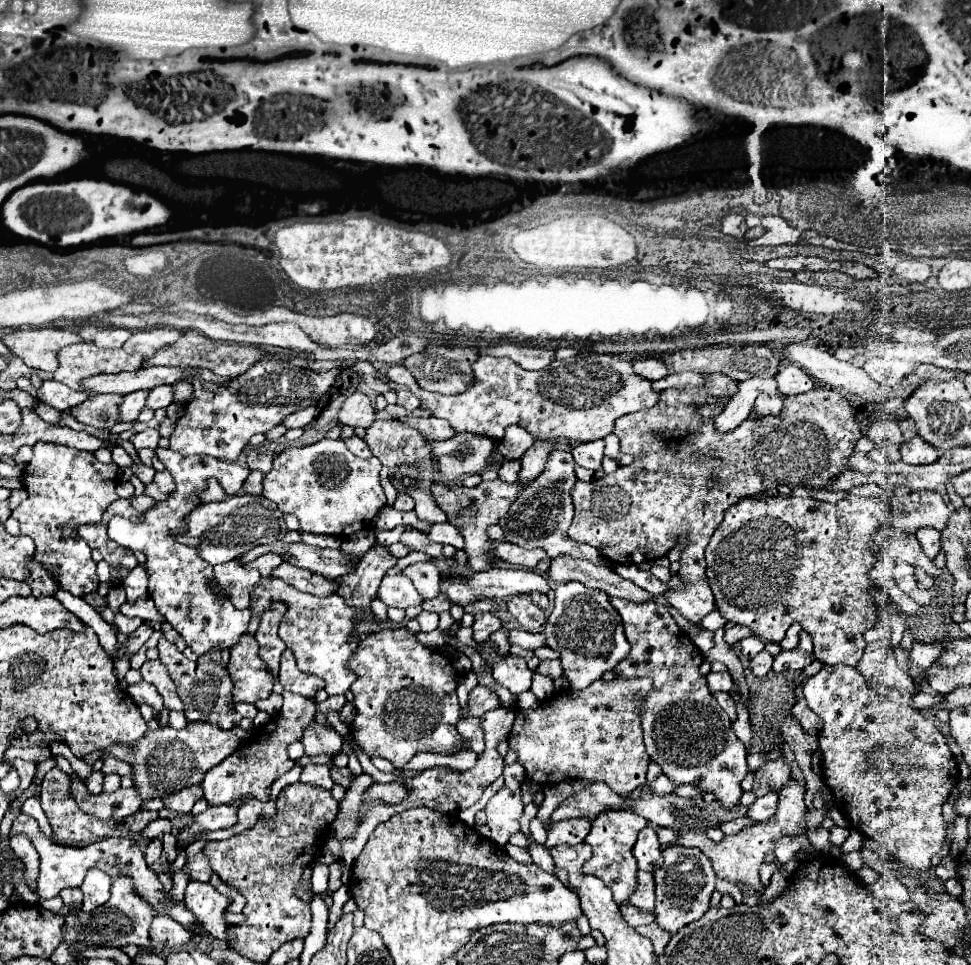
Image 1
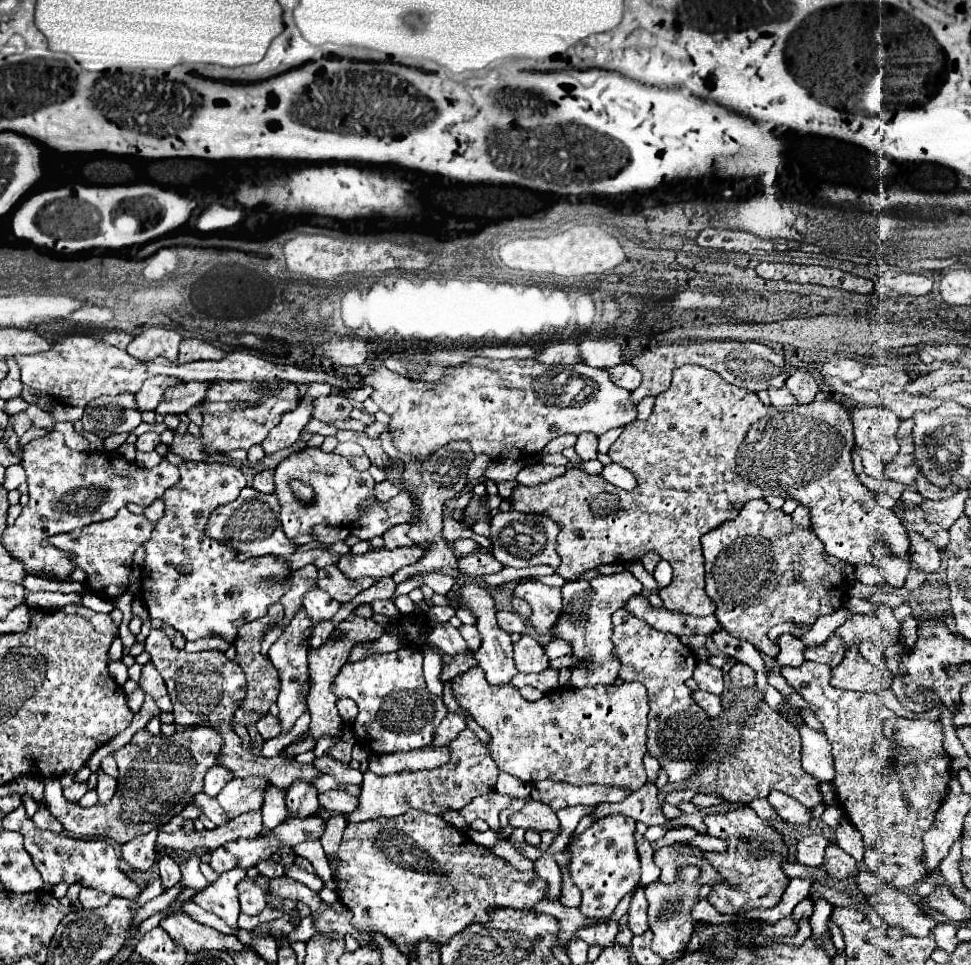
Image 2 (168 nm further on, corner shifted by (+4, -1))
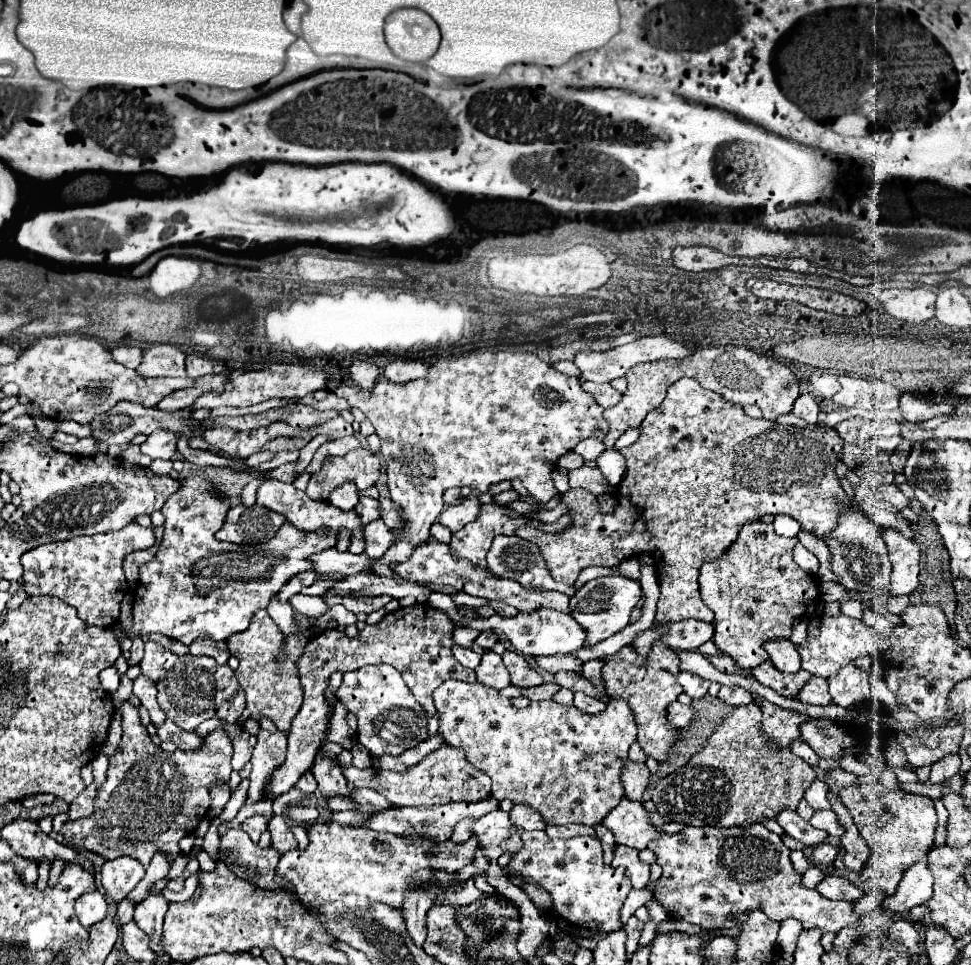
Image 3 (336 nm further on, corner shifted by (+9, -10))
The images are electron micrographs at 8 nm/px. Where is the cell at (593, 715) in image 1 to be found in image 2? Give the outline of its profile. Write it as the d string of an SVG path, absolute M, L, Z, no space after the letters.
M474 666L456 676L454 696L470 716L492 736L490 752L502 772L526 784L540 780L582 784L612 784L638 790L646 784L642 758L646 754L648 694L640 682L620 686L558 688L536 702L528 702L516 688L492 686Z

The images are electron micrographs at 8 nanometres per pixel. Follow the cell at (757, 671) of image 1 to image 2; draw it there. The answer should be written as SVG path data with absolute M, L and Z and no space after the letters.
M738 662L732 666L730 678L732 678L732 684L736 684L740 688L754 688L756 686L756 672L744 662Z

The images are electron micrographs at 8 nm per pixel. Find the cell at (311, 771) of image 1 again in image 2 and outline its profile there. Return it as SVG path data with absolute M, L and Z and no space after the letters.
M294 780L286 790L288 812L296 812L300 818L312 816L318 810L318 790L304 780Z

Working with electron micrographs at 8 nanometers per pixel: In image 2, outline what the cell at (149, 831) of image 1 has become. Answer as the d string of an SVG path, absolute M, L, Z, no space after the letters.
M150 830L122 846L122 858L130 864L130 868L152 870L152 864L156 860L156 852L154 852L156 838L158 838L158 830Z

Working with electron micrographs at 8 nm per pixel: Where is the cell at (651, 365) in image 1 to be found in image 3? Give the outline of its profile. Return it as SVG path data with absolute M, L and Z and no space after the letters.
M583 381L583 387L587 387L587 393L593 395L595 403L599 403L603 409L613 407L619 403L621 393L617 389L613 389L609 383L591 383L591 381Z

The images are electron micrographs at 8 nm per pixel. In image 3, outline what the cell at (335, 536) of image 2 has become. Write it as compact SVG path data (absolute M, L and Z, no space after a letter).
M237 505L227 511L217 539L229 543L263 543L263 539L271 539L271 535L275 535L283 521L283 515L267 511L265 507Z

